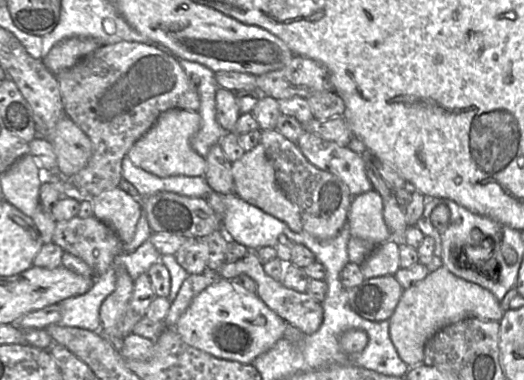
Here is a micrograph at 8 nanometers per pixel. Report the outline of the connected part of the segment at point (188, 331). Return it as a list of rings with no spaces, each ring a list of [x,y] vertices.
[[[220,277],[193,298],[174,328],[186,343],[195,348],[218,358],[251,363],[282,338],[285,324],[257,293]]]

